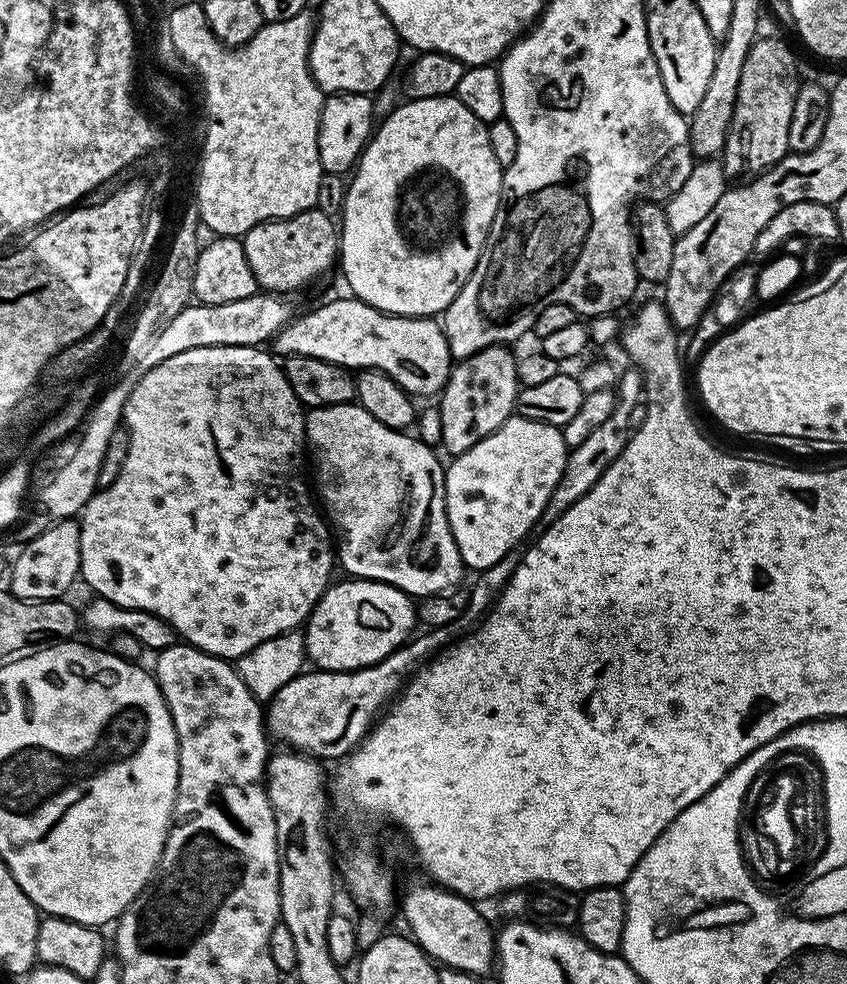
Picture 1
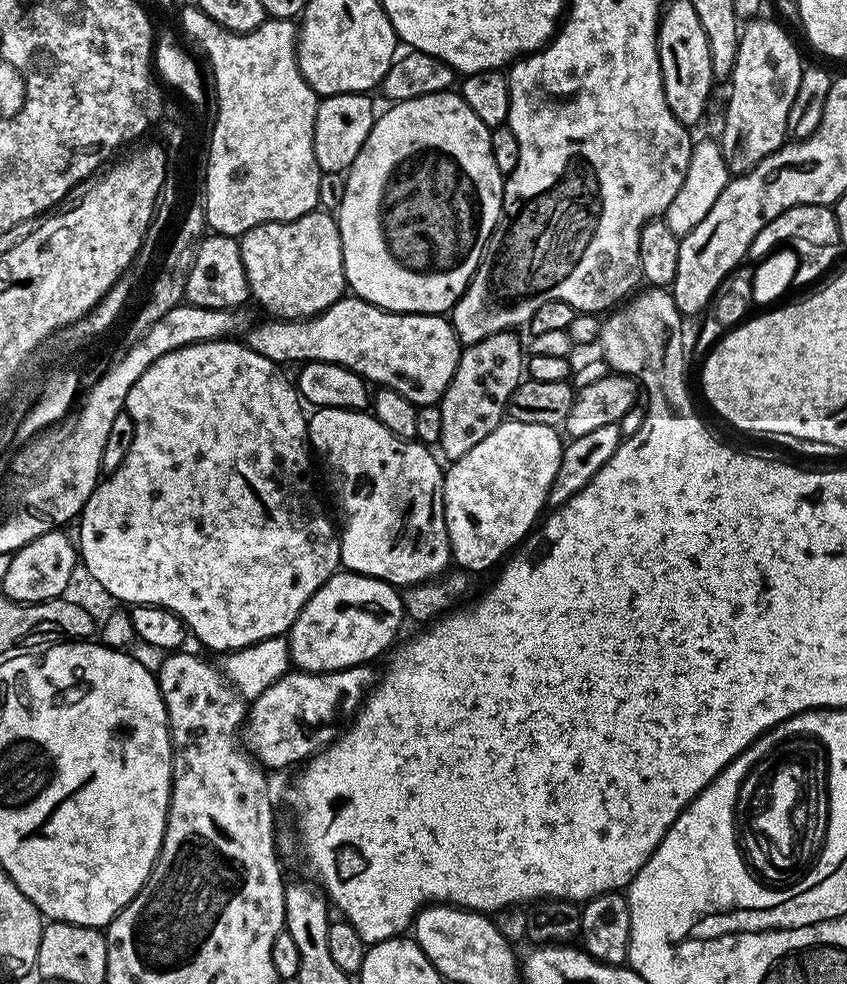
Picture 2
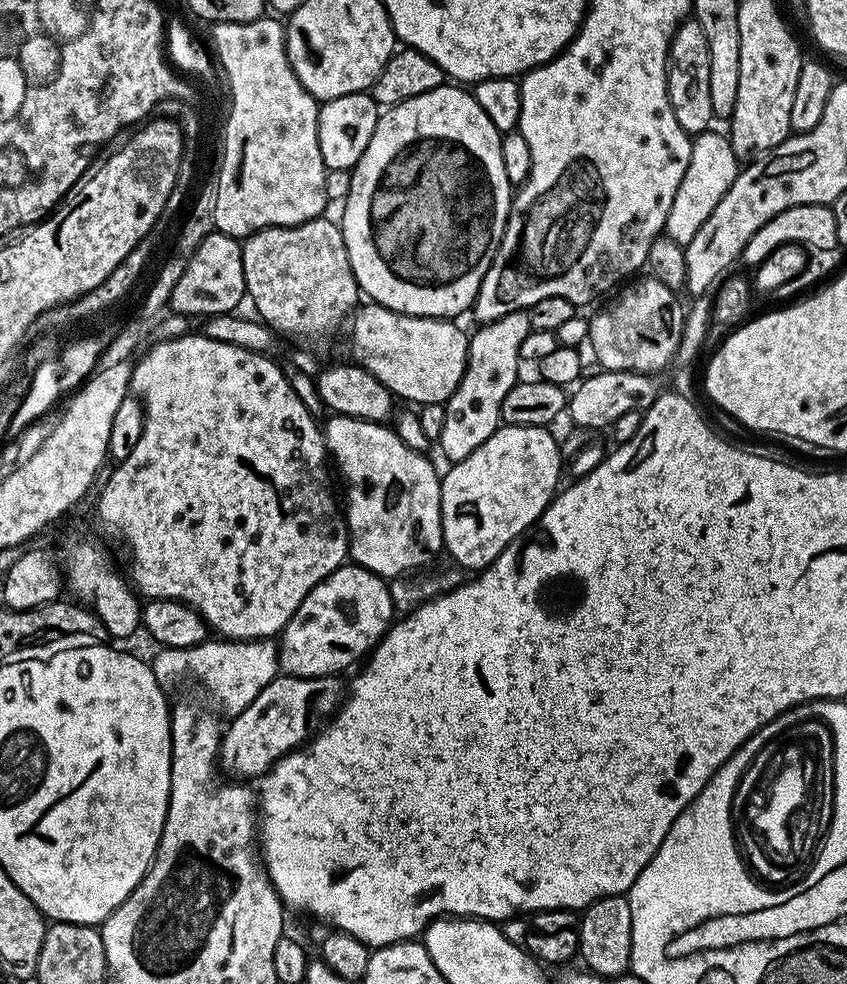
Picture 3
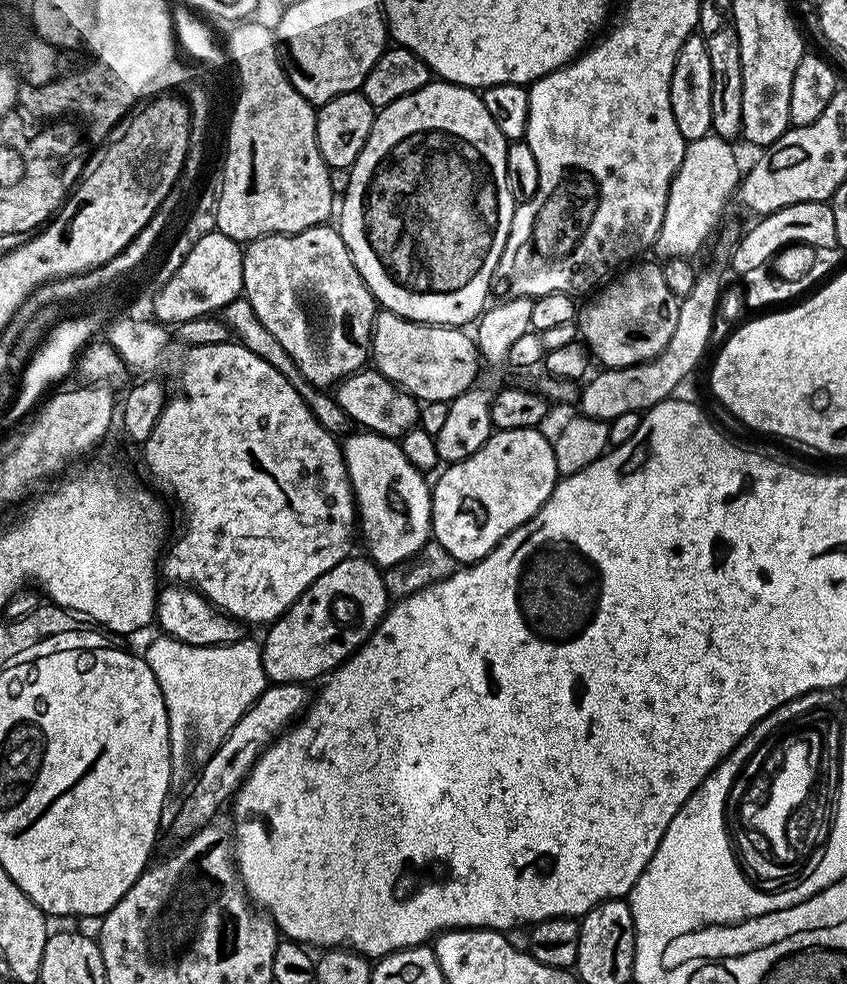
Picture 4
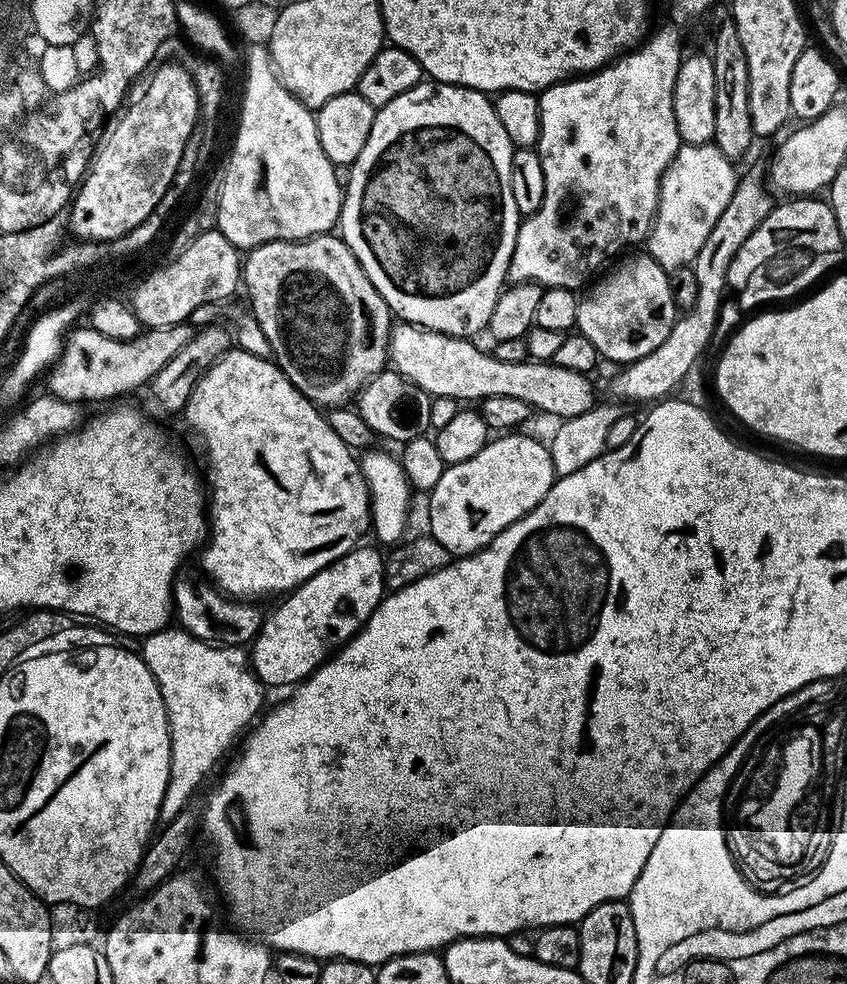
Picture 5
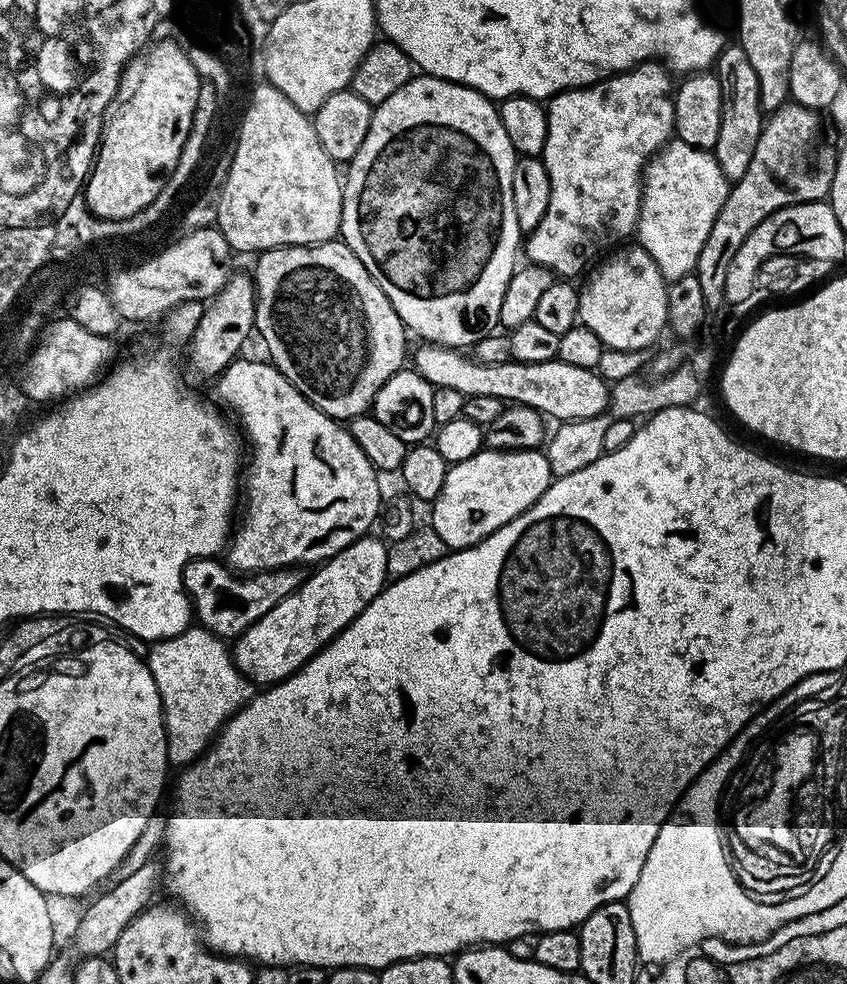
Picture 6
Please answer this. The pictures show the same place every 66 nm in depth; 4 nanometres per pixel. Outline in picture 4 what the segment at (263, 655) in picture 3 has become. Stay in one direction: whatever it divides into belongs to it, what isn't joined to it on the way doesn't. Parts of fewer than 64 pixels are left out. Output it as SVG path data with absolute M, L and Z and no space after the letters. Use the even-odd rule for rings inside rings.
M157 635L157 640L148 644L148 649L142 652L142 659L150 666L154 678L158 682L158 690L162 690L162 698L168 715L168 737L172 751L172 783L187 785L192 772L192 756L197 762L209 760L218 750L218 746L234 730L238 718L250 710L250 706L270 681L262 666L261 645L251 638L245 638L233 644L187 644L178 642L172 636Z

